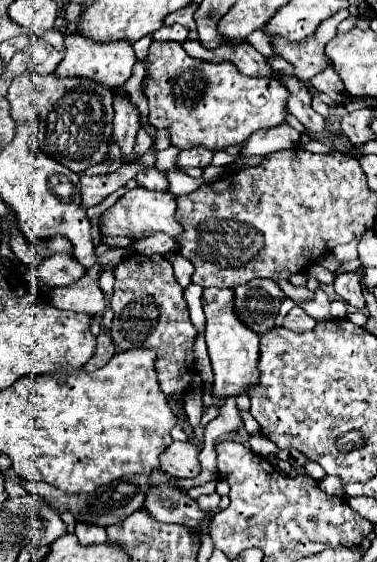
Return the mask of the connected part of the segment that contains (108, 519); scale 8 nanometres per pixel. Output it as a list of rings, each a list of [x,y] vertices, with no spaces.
[[[128,475],[126,479],[118,479],[110,485],[102,485],[92,493],[78,493],[78,495],[68,495],[64,491],[58,491],[56,487],[50,487],[48,483],[30,483],[26,481],[24,487],[28,489],[30,495],[38,495],[42,497],[48,507],[52,507],[58,513],[70,511],[78,523],[88,523],[88,525],[100,525],[100,527],[108,527],[114,523],[122,523],[128,515],[132,515],[134,511],[138,511],[144,503],[146,491],[150,489],[148,477],[146,475]]]

